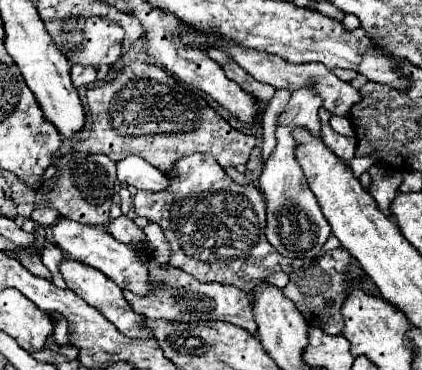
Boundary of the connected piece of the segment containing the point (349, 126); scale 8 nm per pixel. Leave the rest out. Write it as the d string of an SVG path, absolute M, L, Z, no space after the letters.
M331 117L329 119L329 125L339 133L339 135L345 135L345 137L353 137L355 131L353 131L353 123L349 117Z

